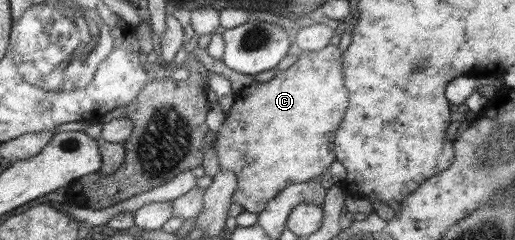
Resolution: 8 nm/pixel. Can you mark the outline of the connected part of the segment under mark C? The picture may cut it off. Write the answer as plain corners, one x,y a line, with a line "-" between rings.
327,44
319,51
299,51
297,60
284,71
279,71
276,75
267,82
252,82
248,87
243,87
235,94
232,109
224,122
219,126
215,133
215,149
217,151
217,159
220,170
232,171
237,178
236,188
232,195
232,203
237,203
242,208
242,211
258,214
268,203
272,197
275,197
283,188
287,188
292,183
301,183
312,181
323,169
329,167
329,163
337,159
334,153
333,144
336,131
344,119
345,107
347,107
347,89
345,89
343,52
336,45

